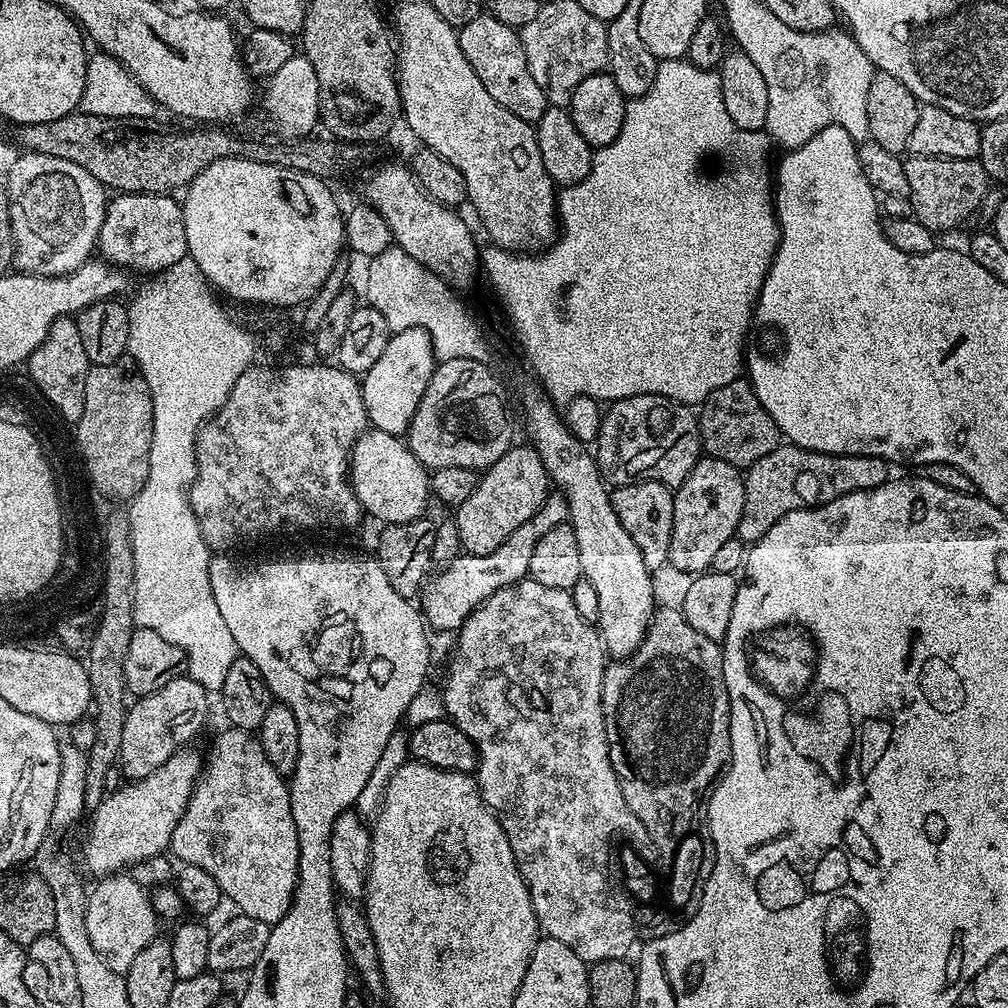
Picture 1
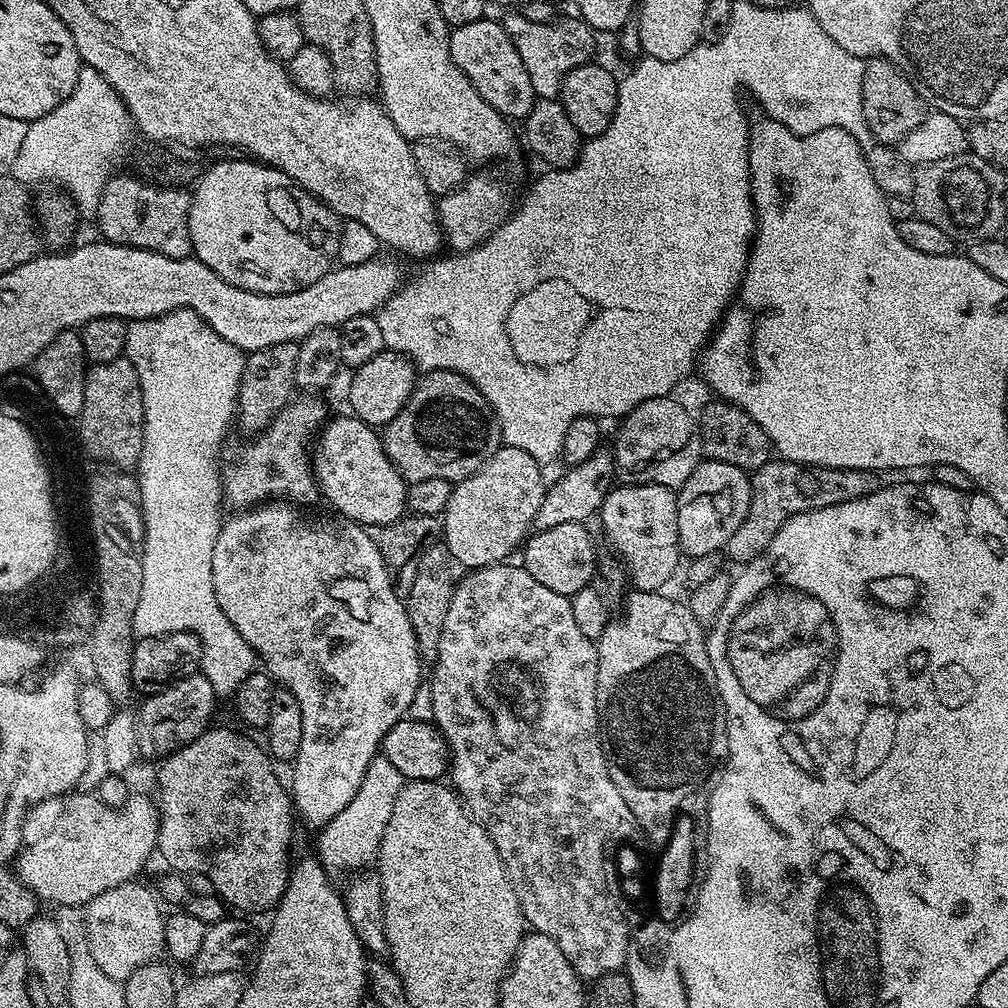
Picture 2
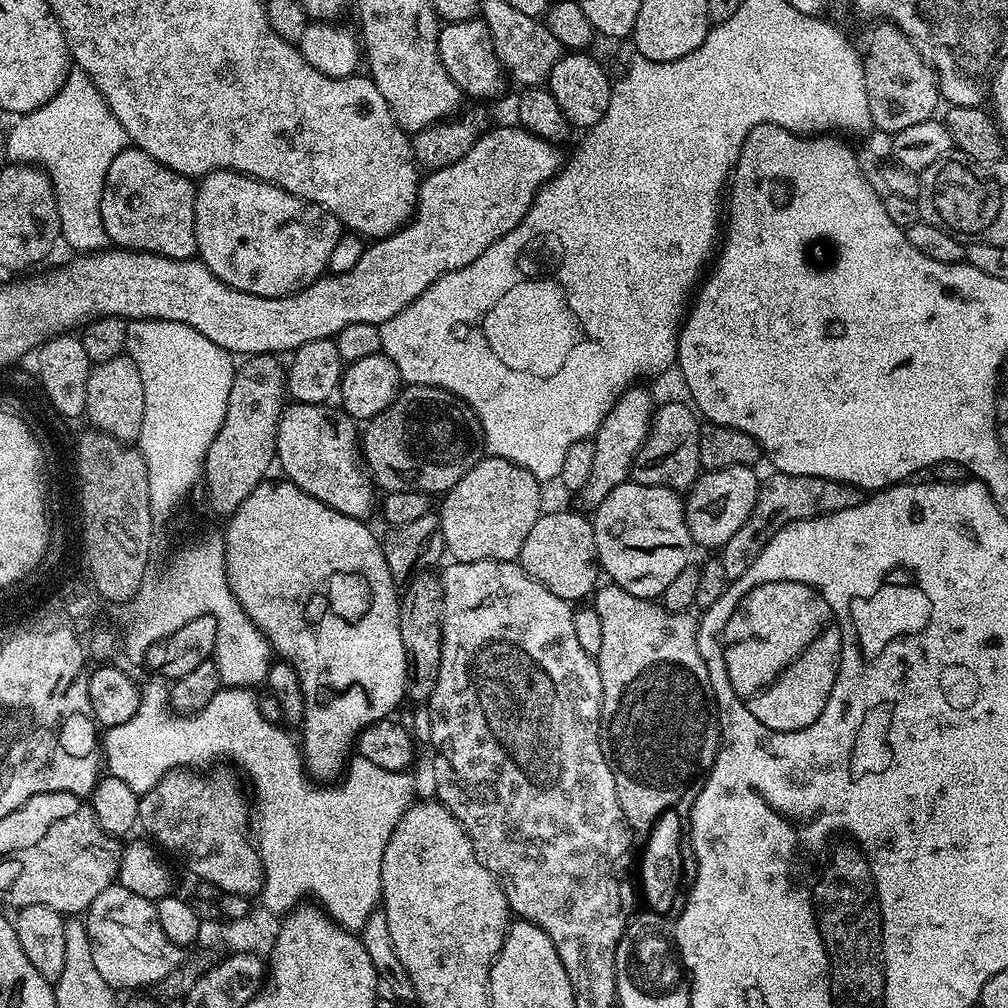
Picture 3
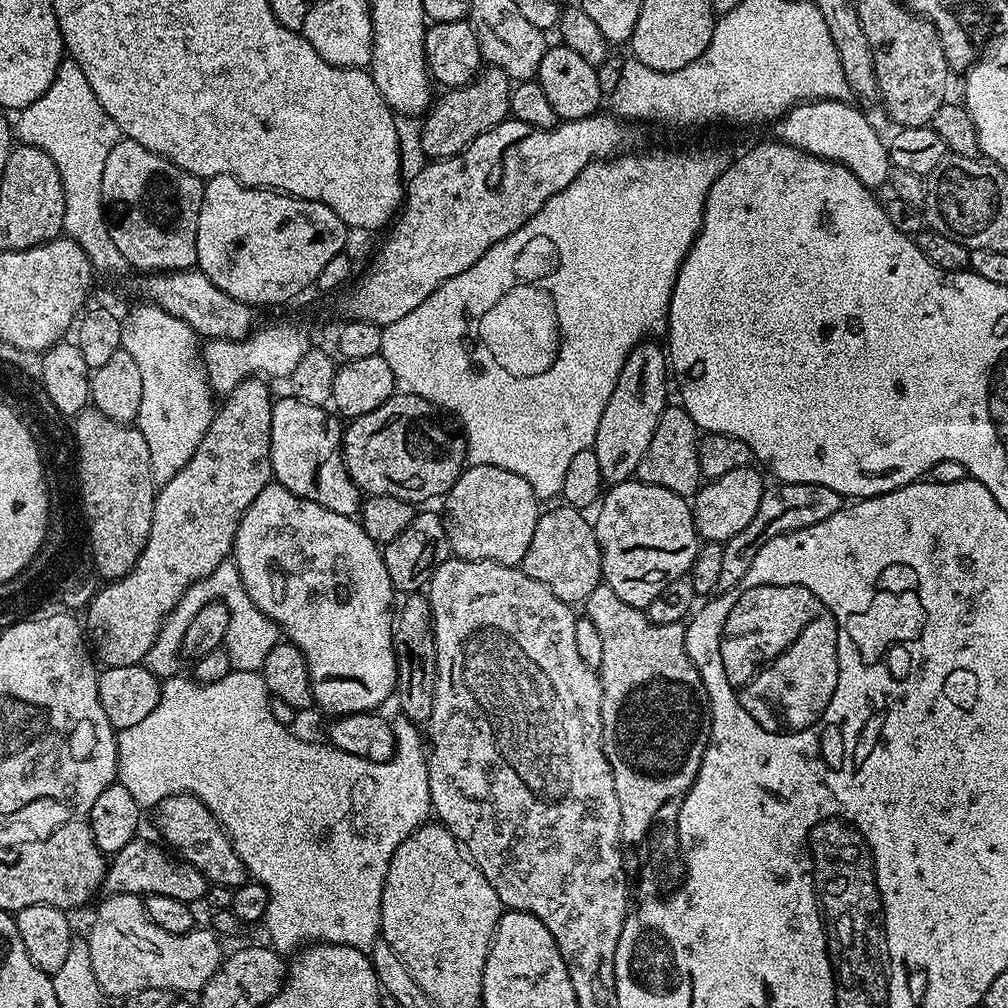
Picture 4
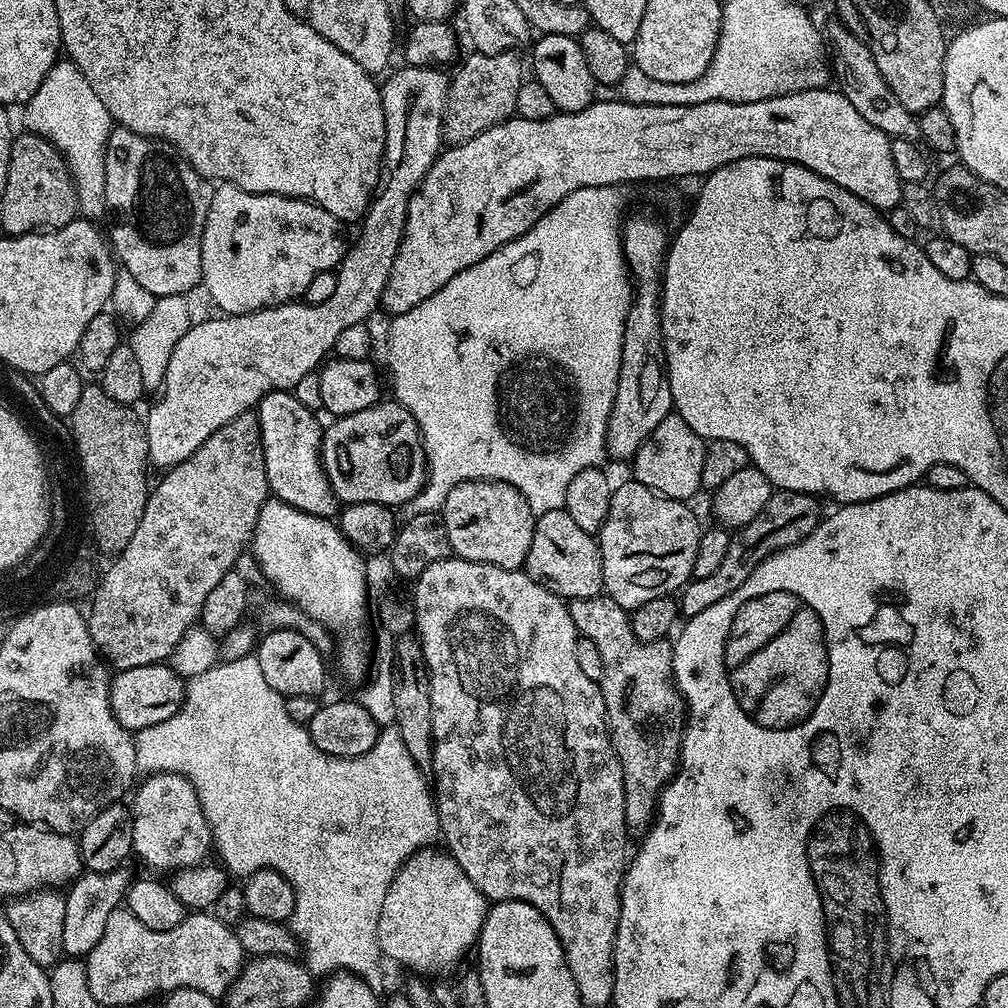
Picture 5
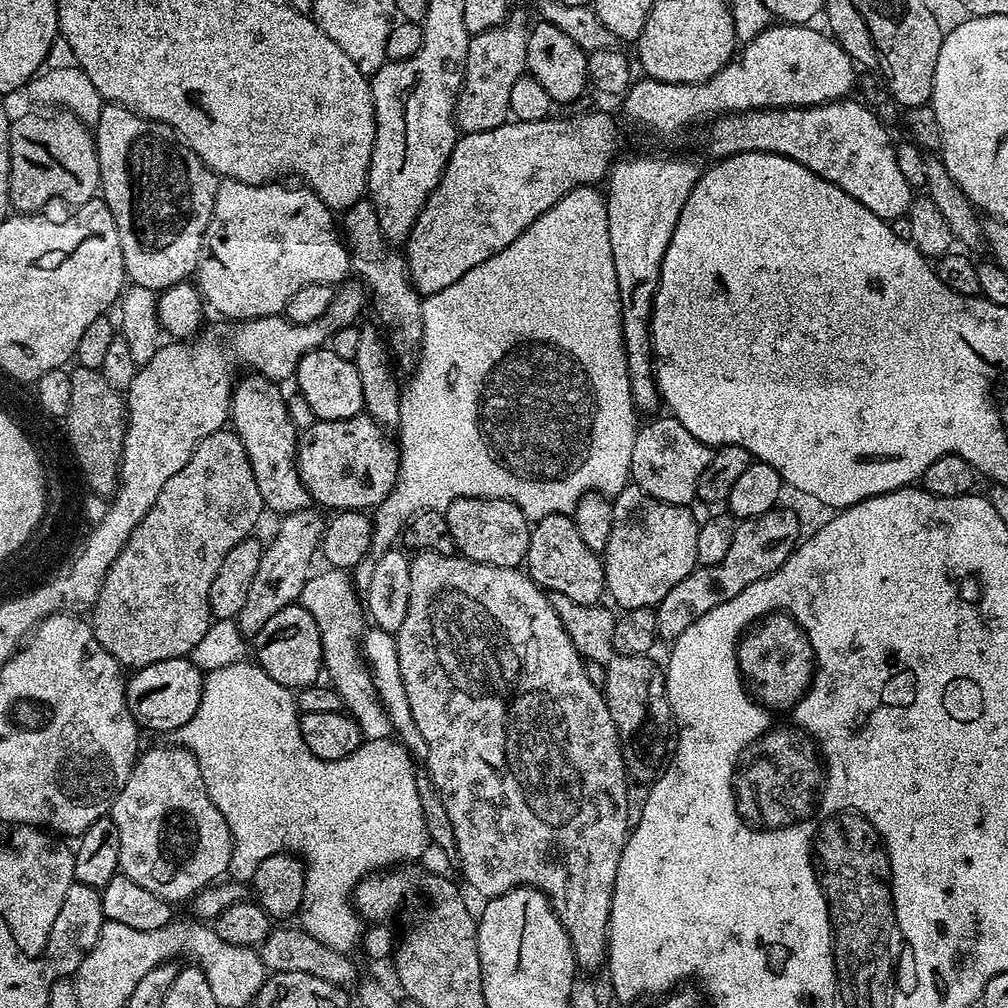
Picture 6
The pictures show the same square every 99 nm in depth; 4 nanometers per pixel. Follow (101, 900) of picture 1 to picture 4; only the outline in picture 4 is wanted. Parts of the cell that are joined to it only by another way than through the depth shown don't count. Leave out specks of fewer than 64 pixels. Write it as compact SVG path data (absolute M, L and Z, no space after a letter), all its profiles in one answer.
M114 893L105 895L103 899L104 901L96 908L96 917L92 920L92 929L86 933L86 939L90 946L90 963L94 966L94 978L98 978L98 986L104 992L105 997L118 996L117 998L125 998L130 994L134 994L135 991L149 990L151 987L168 989L172 994L177 994L177 992L192 992L192 994L196 994L199 993L202 986L206 986L206 982L210 982L210 978L218 970L222 959L222 951L220 952L221 937L214 933L210 927L197 926L186 934L166 934L166 930L162 930L162 926L154 926L154 922L150 922L141 897L134 894Z

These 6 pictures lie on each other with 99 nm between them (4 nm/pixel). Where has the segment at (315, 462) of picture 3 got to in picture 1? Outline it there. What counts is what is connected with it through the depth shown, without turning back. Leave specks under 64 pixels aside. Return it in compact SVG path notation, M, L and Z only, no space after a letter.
M369 427L365 430L355 444L352 446L352 455L350 457L350 483L352 493L358 498L361 508L369 517L377 516L384 520L385 525L405 524L411 520L419 520L425 515L424 507L430 501L430 472L425 468L418 458L407 446L407 443L399 436L391 436L382 430Z

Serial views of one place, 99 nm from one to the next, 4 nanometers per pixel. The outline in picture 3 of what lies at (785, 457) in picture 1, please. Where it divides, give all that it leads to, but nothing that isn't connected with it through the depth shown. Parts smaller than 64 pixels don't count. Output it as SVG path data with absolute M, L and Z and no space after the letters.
M773 471L768 481L763 481L762 487L756 493L756 505L752 512L734 530L724 547L719 549L718 558L722 562L722 570L726 570L726 578L729 582L738 579L762 554L766 542L778 531L792 524L796 520L809 520L815 516L829 516L838 510L850 510L850 506L858 506L865 500L863 491L849 484L843 484L837 480L827 480L817 476L791 476L785 472Z

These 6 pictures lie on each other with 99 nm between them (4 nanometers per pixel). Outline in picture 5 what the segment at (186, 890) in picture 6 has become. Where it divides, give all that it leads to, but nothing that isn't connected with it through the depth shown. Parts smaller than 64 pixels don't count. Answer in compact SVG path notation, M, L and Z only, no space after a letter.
M154 772L143 779L139 781L140 789L139 784L135 789L136 797L130 801L135 858L153 868L156 874L175 874L180 869L204 864L214 848L212 828L206 822L192 783L173 772Z

